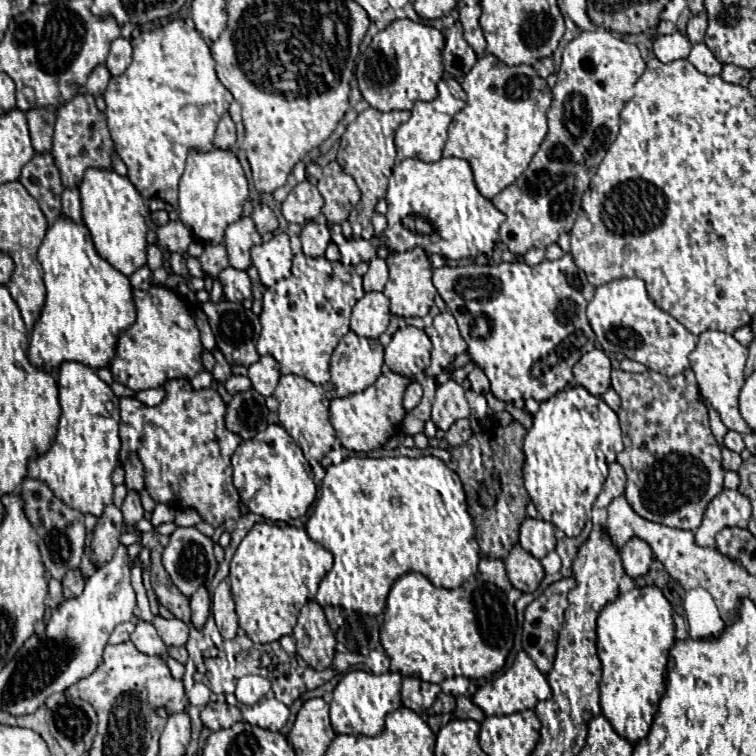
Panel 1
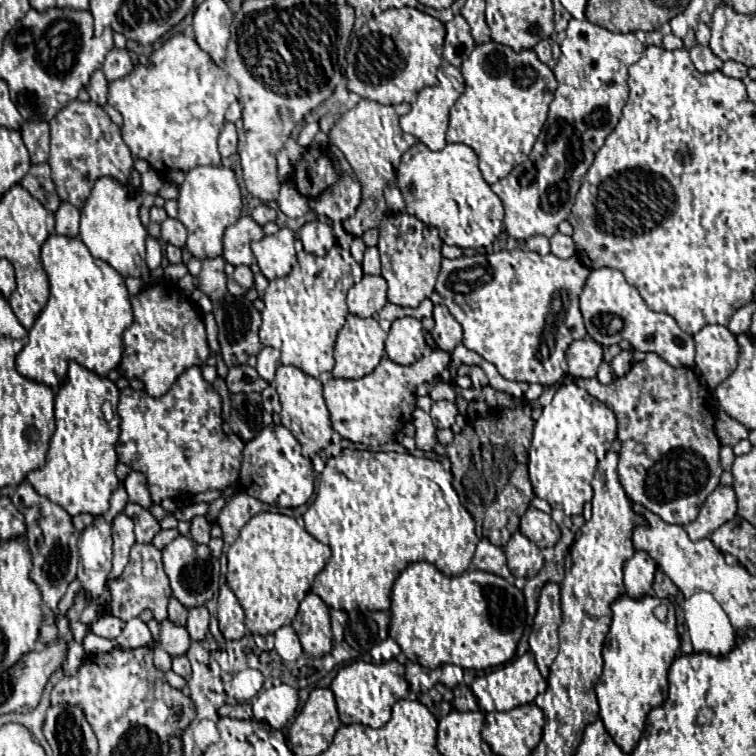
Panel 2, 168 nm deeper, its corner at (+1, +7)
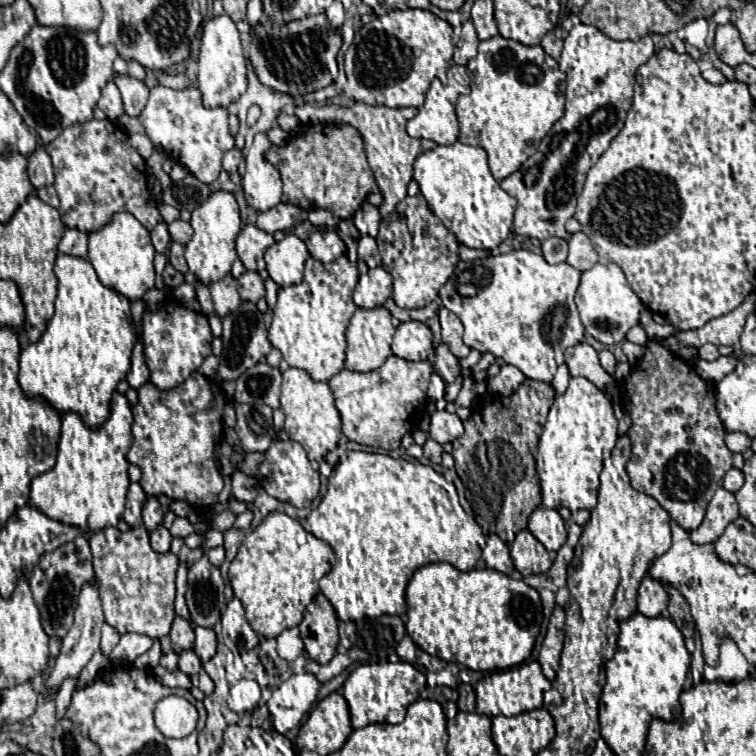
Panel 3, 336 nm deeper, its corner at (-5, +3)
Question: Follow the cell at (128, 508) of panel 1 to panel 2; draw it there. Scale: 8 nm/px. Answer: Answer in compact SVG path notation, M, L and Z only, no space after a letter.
M128 503L124 513L128 513L128 517L132 517L136 523L136 543L152 543L154 535L160 533L160 523L150 515L148 509Z

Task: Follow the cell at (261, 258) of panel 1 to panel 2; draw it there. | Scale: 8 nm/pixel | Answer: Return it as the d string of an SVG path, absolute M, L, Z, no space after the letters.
M284 227L276 235L266 235L262 241L252 243L252 251L266 279L272 281L290 273L296 263L294 239L294 231Z

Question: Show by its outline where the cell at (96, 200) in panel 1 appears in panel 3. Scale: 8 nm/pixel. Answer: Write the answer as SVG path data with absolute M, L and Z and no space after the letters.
M126 211L114 213L108 225L88 235L88 261L96 269L100 281L130 301L140 299L148 289L154 287L154 253L156 251L152 247L148 229Z

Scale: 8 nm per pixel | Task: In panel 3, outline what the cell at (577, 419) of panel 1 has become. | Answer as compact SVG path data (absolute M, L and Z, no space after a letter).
M570 377L566 393L556 397L550 409L535 457L544 507L566 507L570 513L580 509L594 509L603 458L611 456L616 439L618 421L614 417L610 399L604 397L604 393L588 379Z

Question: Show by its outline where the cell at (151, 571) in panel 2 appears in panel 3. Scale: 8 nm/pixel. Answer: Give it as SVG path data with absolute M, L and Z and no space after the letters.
M106 527L90 537L94 555L94 571L100 581L102 609L106 623L116 627L120 633L134 631L146 633L152 639L160 639L170 633L174 619L174 597L176 597L176 567L178 559L174 553L154 553L148 541L146 527L118 531Z

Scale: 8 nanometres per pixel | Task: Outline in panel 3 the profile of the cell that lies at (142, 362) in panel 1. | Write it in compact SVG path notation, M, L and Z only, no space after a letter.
M178 303L156 311L146 311L142 315L140 337L144 345L146 365L150 369L150 383L156 389L174 389L182 385L182 381L186 381L186 377L190 377L208 355L212 355L212 331L206 315L194 313Z

